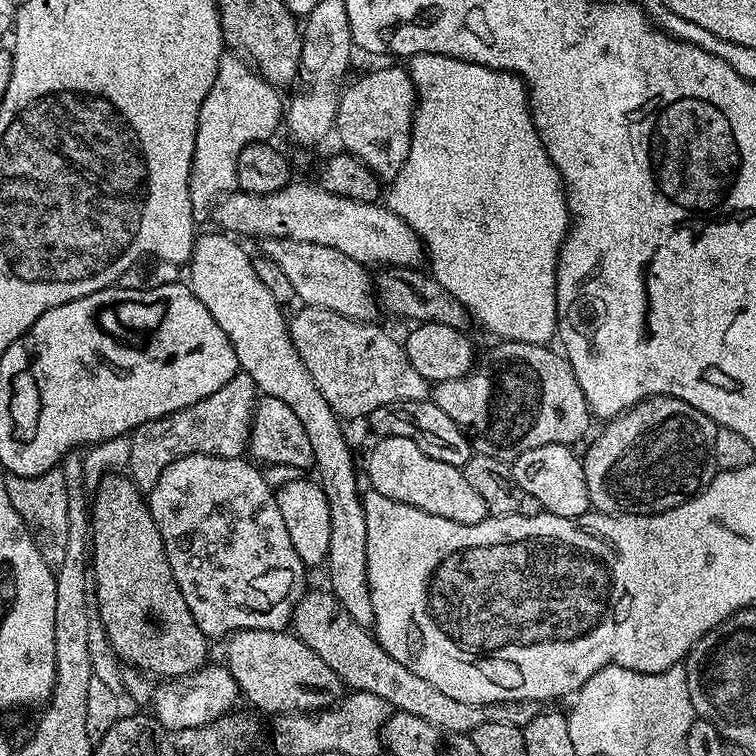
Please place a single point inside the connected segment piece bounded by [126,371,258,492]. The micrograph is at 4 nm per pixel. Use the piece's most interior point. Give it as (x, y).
(219, 425)

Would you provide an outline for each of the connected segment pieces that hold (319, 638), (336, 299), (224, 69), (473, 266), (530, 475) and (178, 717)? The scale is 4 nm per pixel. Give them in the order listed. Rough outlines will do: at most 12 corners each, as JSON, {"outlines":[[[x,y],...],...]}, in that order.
{"outlines":[[[305,591],[294,635],[353,692],[470,734],[523,728],[539,700],[458,702],[390,658],[331,591]],[[263,241],[301,305],[377,319],[374,276],[330,246]],[[225,54],[198,114],[197,221],[238,188],[238,154],[271,141],[281,89]],[[407,61],[387,207],[501,341],[553,343],[564,180],[512,72]],[[566,444],[511,461],[520,492],[562,518],[592,508],[584,462]],[[223,663],[155,685],[150,712],[166,728],[206,726],[237,707]]]}

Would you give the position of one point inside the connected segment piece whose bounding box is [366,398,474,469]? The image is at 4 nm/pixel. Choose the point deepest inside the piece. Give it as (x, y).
(420, 420)

